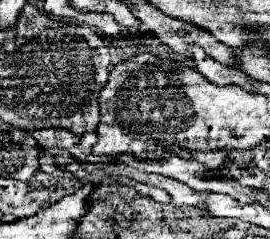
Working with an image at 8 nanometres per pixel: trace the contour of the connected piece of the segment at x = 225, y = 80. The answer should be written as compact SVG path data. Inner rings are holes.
M190 45L188 51L190 51L192 61L196 63L196 69L198 69L210 83L214 83L214 85L234 83L234 85L252 89L252 79L250 79L246 73L242 73L240 69L236 69L236 67L226 67L226 65L214 61L214 59L208 57L208 55L204 53L204 49L198 47L198 45Z

